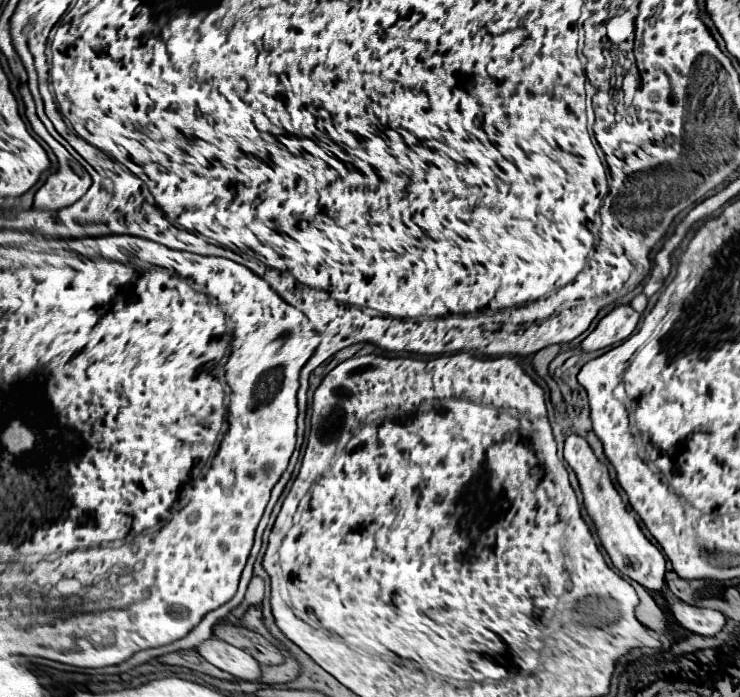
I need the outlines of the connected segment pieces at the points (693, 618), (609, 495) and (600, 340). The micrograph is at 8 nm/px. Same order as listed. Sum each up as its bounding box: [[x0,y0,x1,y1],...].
[[670,603,724,635],[564,435,666,591],[582,305,640,351]]

